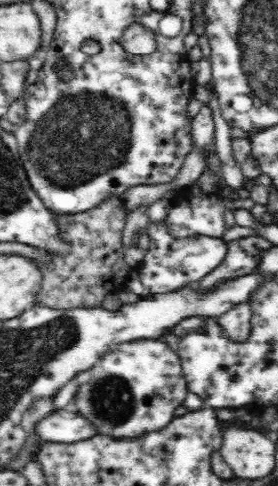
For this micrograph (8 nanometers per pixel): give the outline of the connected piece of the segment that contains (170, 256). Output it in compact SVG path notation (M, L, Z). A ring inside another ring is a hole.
M158 223L150 228L149 246L143 252L138 267L139 277L144 286L142 299L152 299L158 294L178 292L194 281L207 275L220 264L226 254L225 241L221 238L196 237L188 241L174 241L168 238L163 226Z

